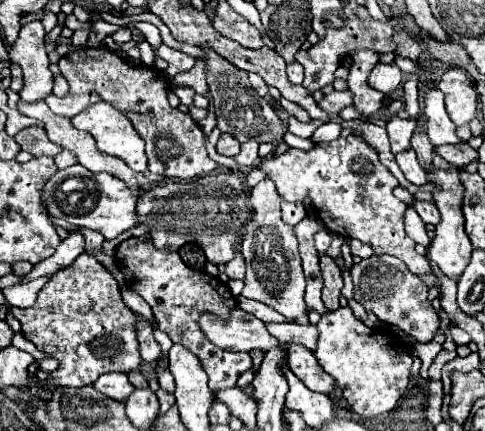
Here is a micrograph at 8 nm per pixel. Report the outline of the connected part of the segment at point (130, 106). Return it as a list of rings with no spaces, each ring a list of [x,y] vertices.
[[[79,48],[69,52],[59,60],[59,70],[69,82],[69,94],[63,98],[57,98],[49,94],[45,98],[47,106],[65,118],[73,118],[87,106],[105,100],[119,108],[133,124],[137,134],[147,144],[147,158],[149,158],[149,172],[163,176],[163,178],[199,178],[207,176],[217,168],[217,164],[207,156],[205,150],[205,136],[193,118],[181,110],[175,110],[167,102],[167,90],[169,90],[169,78],[149,66],[149,68],[137,68],[127,66],[119,56],[105,48]]]

